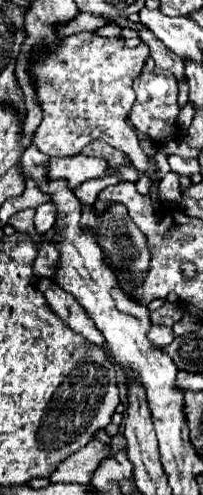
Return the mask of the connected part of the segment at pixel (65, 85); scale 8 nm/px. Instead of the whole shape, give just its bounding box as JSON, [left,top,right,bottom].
[30,33,150,171]

